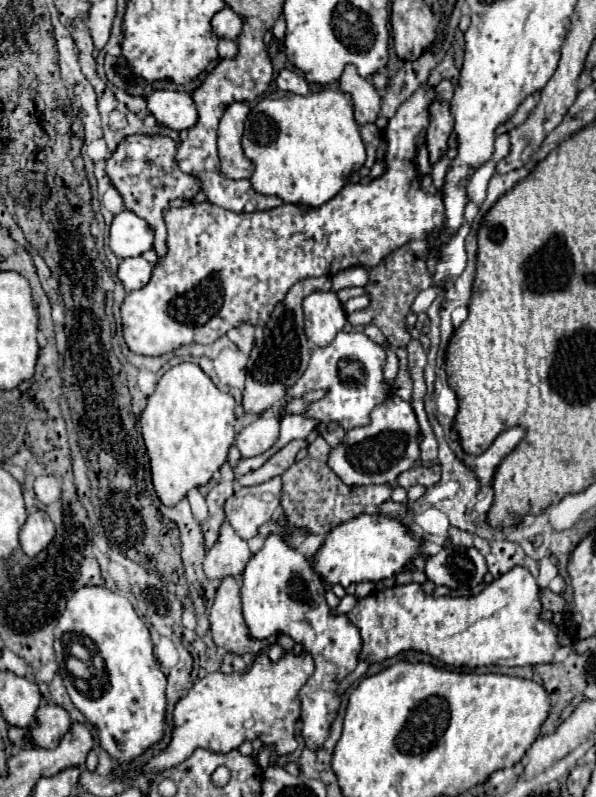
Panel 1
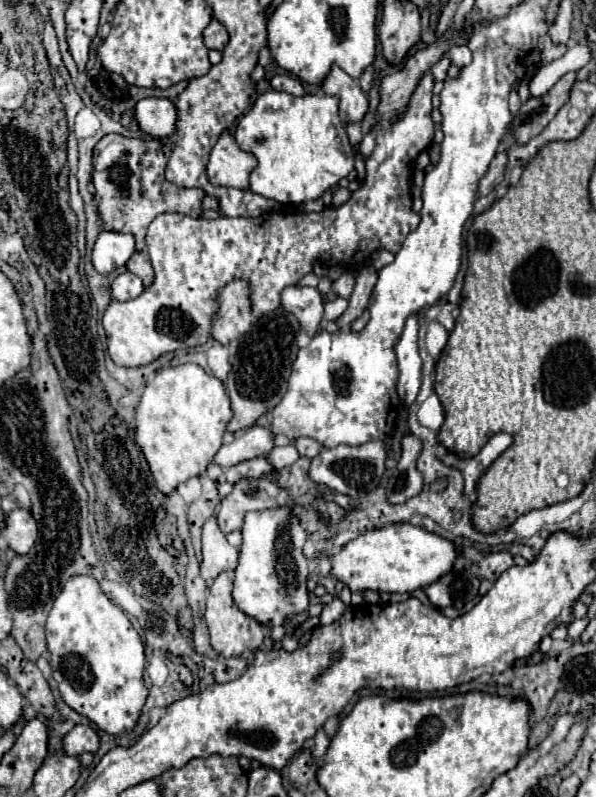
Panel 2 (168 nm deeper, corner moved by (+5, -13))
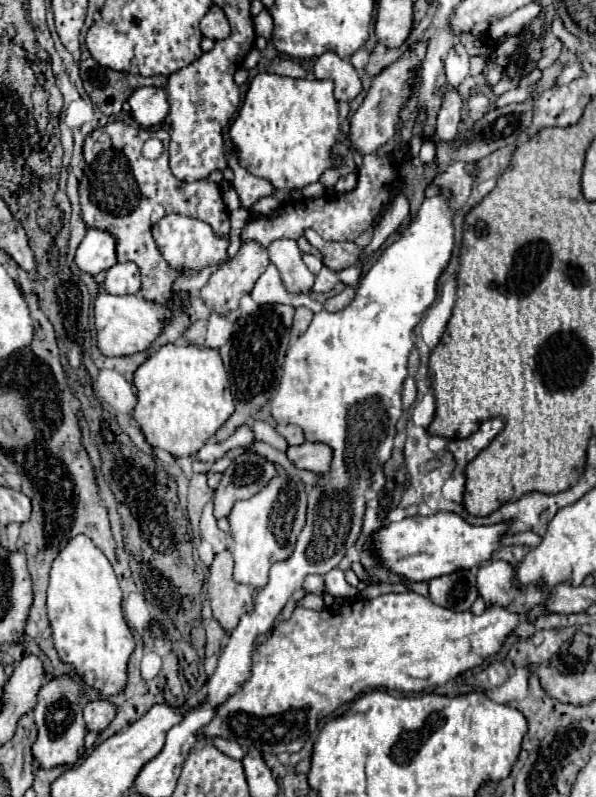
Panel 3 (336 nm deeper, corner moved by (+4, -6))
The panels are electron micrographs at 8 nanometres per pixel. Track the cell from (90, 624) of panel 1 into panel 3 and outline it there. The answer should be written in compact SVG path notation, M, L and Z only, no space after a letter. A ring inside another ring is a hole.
M84 534L68 540L50 566L48 620L60 658L76 668L88 686L116 696L126 686L126 664L134 636L122 616L122 590L106 554Z

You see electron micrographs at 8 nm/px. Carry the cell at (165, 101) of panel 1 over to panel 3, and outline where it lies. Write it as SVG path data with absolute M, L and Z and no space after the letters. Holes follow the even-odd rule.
M156 86L136 88L130 94L128 104L132 108L134 120L142 128L158 126L168 116L168 100L166 100L164 88L156 88Z

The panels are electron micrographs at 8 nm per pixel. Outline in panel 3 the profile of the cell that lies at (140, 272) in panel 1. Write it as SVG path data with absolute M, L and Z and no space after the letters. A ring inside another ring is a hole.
M134 262L114 264L106 270L104 290L110 294L138 294L140 292L140 272Z

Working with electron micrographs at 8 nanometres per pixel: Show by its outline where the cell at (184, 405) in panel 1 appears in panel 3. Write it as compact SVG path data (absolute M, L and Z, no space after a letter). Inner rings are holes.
M164 344L134 372L138 404L134 420L140 424L148 444L158 446L172 456L194 454L234 412L234 400L228 386L220 352L196 344Z

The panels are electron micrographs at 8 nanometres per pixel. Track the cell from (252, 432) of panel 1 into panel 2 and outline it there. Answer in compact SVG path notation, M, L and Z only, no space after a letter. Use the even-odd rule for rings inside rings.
M253 425L253 427L245 429L243 435L237 437L235 441L223 445L215 455L215 463L219 463L223 469L227 469L241 461L263 457L273 447L275 447L273 433L261 425Z

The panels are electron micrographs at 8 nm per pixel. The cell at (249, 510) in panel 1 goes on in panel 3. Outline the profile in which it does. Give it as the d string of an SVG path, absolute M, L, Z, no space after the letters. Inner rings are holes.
M252 450L242 452L232 460L228 470L222 472L222 480L214 496L214 516L224 518L230 514L234 502L250 498L256 490L276 476L276 468L266 458Z

